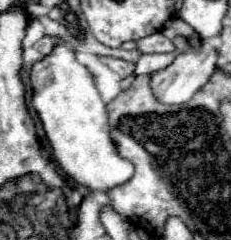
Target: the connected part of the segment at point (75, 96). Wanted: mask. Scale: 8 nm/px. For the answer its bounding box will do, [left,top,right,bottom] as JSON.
[30,45,132,191]

